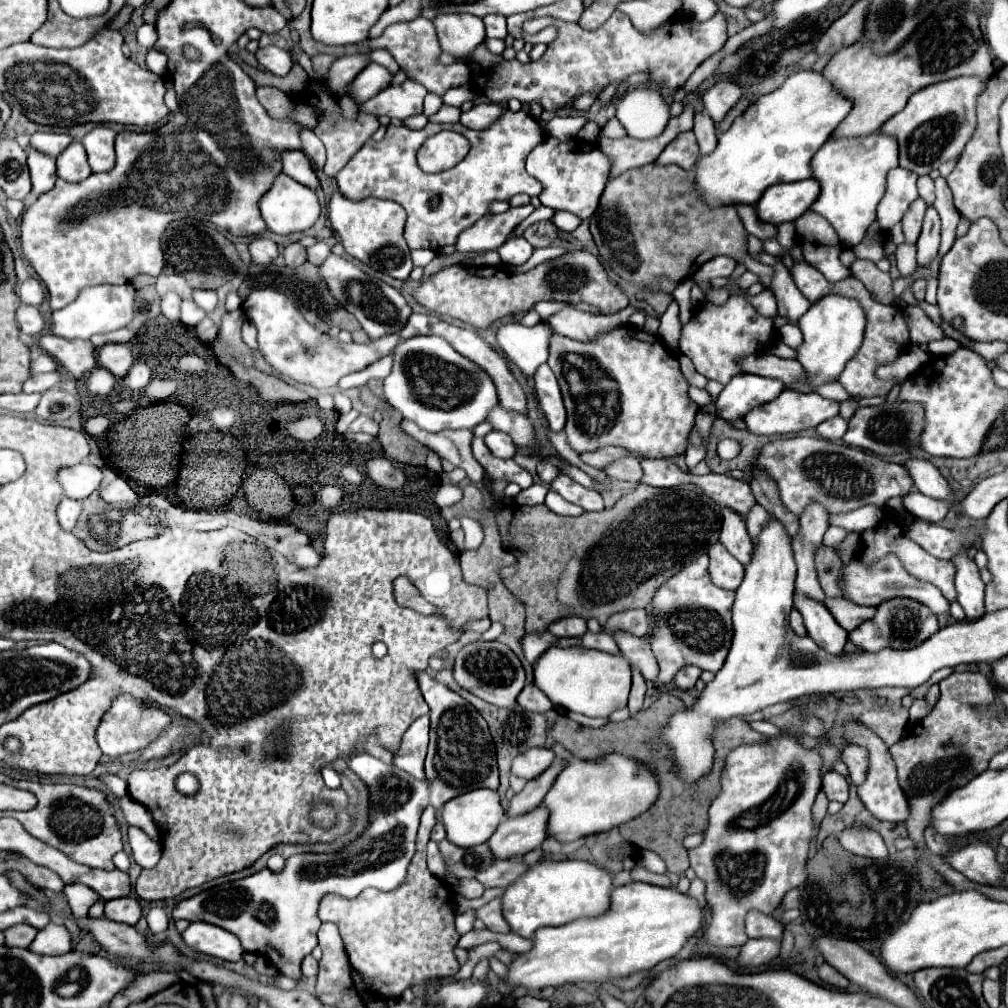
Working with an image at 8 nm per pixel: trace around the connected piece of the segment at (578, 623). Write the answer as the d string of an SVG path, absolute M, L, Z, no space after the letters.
M568 616L568 618L560 618L560 620L554 620L548 630L552 634L556 634L558 638L562 636L584 636L586 632L586 620L580 618L580 616Z

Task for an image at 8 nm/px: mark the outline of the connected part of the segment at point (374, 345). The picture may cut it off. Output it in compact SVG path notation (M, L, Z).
M272 288L258 290L262 291L252 291L244 300L242 310L248 316L248 320L252 320L258 328L260 354L276 372L300 384L310 384L314 388L336 386L342 374L364 370L378 358L390 354L398 344L398 336L392 334L392 336L384 336L380 342L370 342L364 346L362 344L342 346L338 338L332 338L322 330L318 330L316 326L312 326L310 322L306 322L290 298L282 296L279 291Z

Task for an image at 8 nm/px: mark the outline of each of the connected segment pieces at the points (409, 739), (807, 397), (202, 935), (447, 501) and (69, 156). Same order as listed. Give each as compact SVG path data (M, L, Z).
M423 715L410 724L410 728L404 732L400 750L394 754L394 766L400 770L412 774L414 778L424 778L424 756L426 746L429 743L430 720L429 715Z
M784 388L778 398L752 408L744 416L744 422L748 424L748 430L752 434L764 434L764 436L788 434L788 432L800 432L806 428L816 428L820 422L832 416L838 416L838 410L840 410L840 402L822 398L818 392L798 392L794 388Z
M192 922L186 928L186 932L182 932L182 940L188 948L200 954L214 956L228 962L236 962L244 954L240 940L234 934L208 922Z
M442 484L434 496L434 502L442 508L442 506L452 506L462 498L462 488L454 486L454 484Z
M72 142L56 158L56 168L58 168L58 176L68 182L82 182L92 174L88 160L86 160L86 150L80 142Z

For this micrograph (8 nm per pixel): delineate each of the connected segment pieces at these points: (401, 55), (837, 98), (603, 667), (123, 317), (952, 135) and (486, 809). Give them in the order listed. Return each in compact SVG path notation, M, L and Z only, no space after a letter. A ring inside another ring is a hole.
M418 16L416 20L388 26L380 38L368 42L368 52L380 50L380 48L388 50L394 56L394 60L400 64L400 70L404 70L410 80L420 82L432 94L442 96L446 90L470 82L470 68L466 68L466 64L450 64L450 66L446 66L446 64L442 64L438 60L442 50L440 50L438 38L436 38L434 24L430 20L426 20L426 18Z
M796 72L792 74L778 90L760 96L748 110L738 116L732 126L718 136L718 146L714 152L702 156L694 166L694 190L700 202L712 208L720 206L738 206L750 204L754 206L764 190L778 182L796 182L796 180L782 180L782 178L810 178L808 158L816 154L816 150L830 138L834 126L838 126L844 116L850 112L852 102L844 100L822 74L816 72Z
M550 646L532 666L534 684L550 698L554 706L592 718L606 718L614 710L624 708L630 692L630 662L584 646L558 648Z
M122 284L122 286L94 286L88 290L82 290L76 302L68 304L66 308L54 310L52 320L50 320L50 334L66 338L66 340L88 340L92 334L102 334L102 332L112 332L118 328L128 326L134 314L134 286L132 284Z
M954 78L930 84L910 96L902 112L894 114L878 132L898 142L900 166L916 174L930 174L942 162L960 158L964 144L976 128L976 96L984 90L986 80Z
M482 788L472 790L458 798L452 798L442 806L442 822L446 828L446 838L460 848L474 848L484 844L502 820L504 820L504 808L500 806L498 794L494 790L482 790Z

